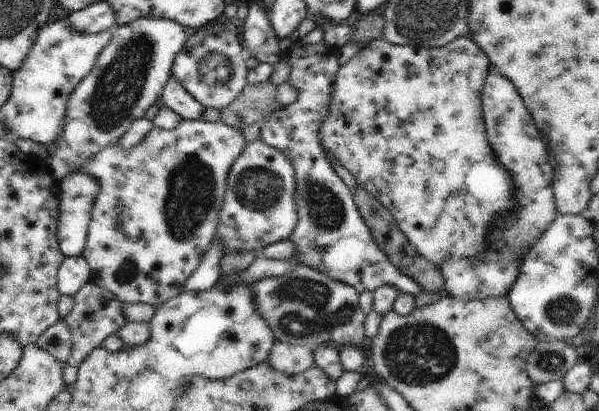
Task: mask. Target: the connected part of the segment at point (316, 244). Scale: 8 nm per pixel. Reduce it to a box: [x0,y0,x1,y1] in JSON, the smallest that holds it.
[259,39,423,297]

